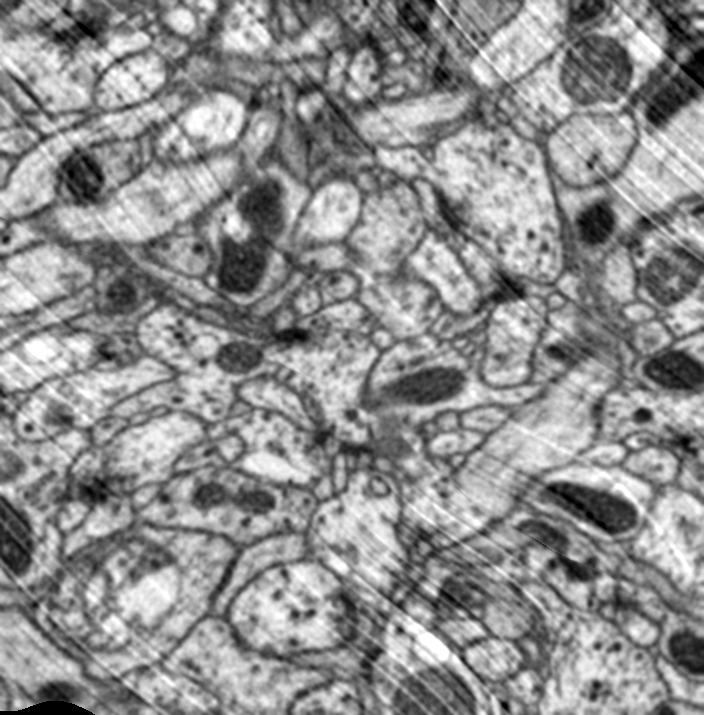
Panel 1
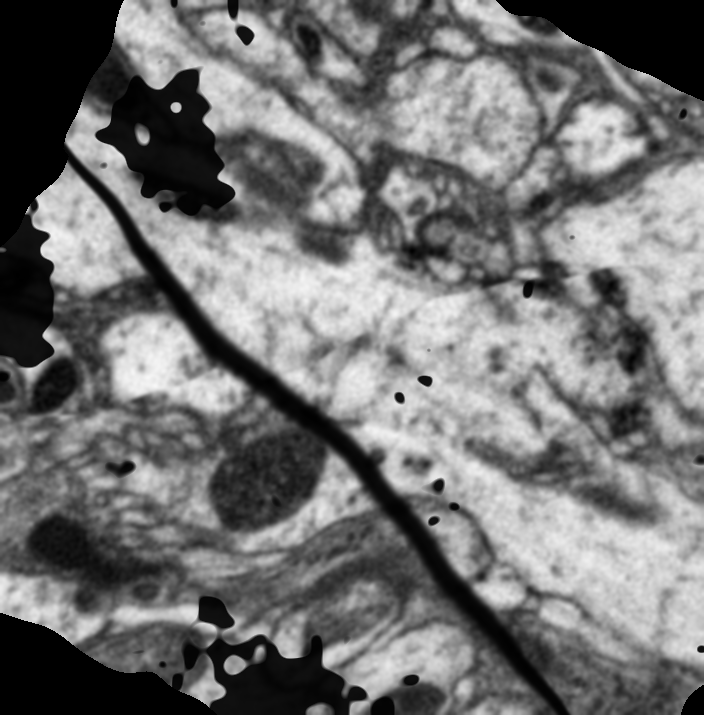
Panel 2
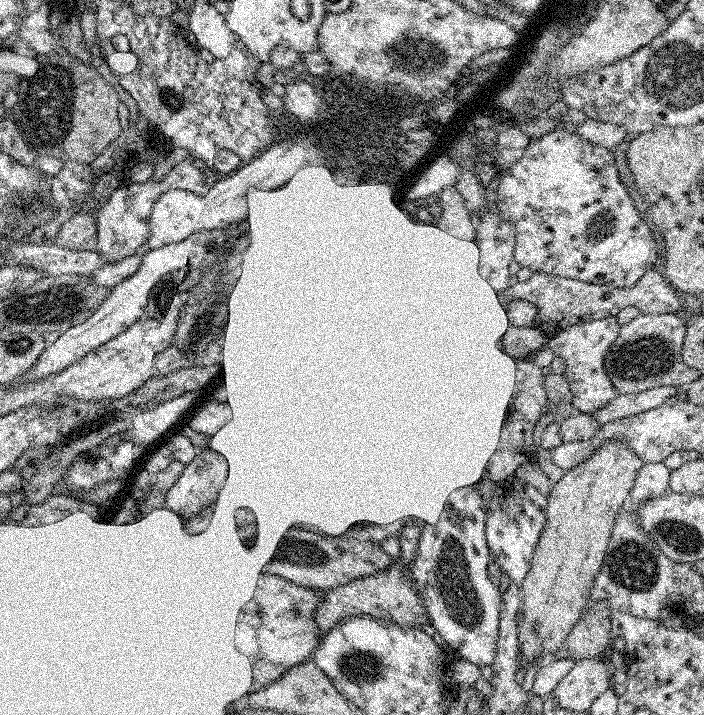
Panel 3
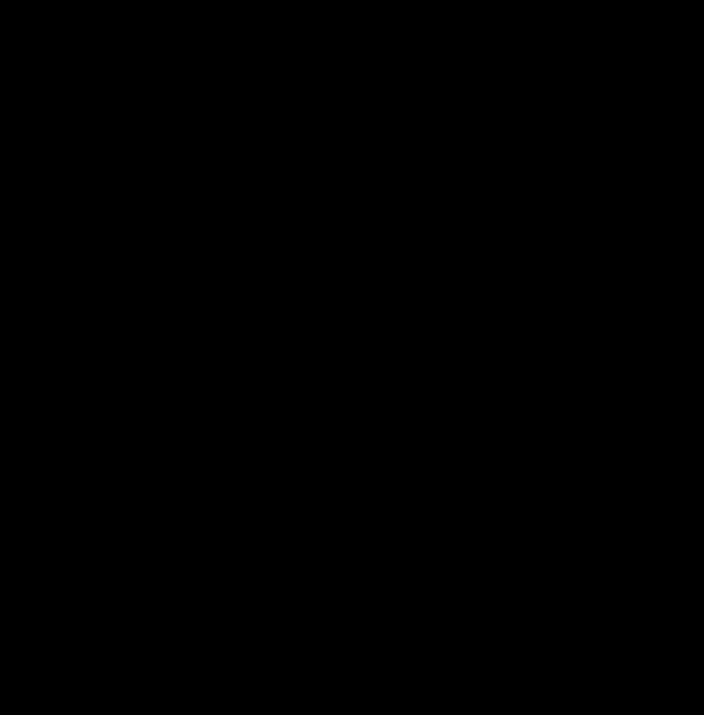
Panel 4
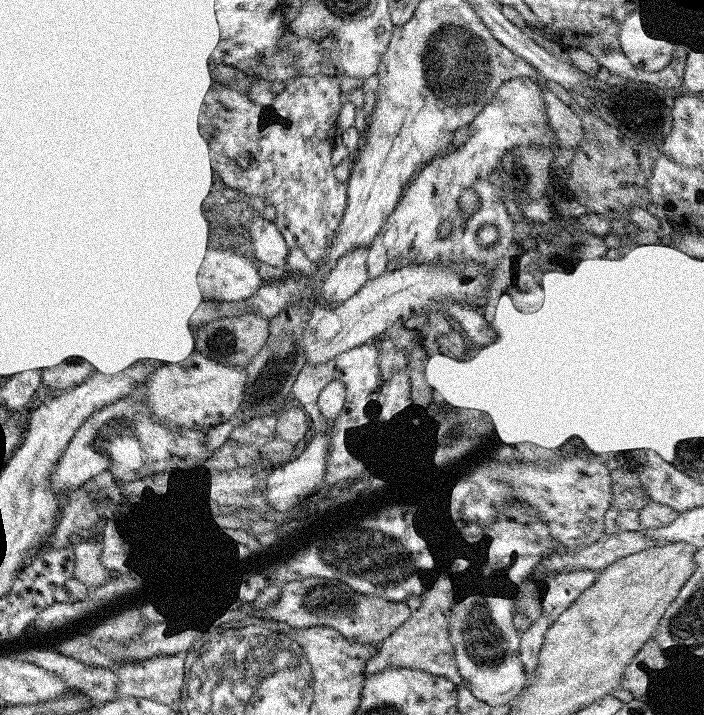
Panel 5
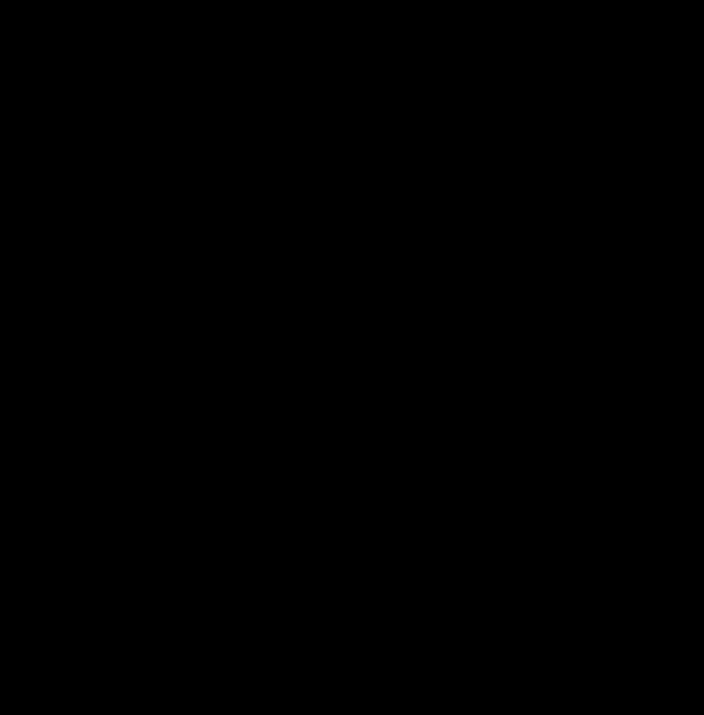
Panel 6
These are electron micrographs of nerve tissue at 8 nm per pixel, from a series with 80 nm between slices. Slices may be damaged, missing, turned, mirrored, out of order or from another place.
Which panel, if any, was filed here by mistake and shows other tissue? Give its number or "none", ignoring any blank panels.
2

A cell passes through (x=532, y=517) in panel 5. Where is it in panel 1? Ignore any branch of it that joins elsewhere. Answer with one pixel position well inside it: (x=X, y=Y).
(x=357, y=536)

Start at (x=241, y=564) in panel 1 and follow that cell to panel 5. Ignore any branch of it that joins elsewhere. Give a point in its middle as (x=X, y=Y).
(x=426, y=643)

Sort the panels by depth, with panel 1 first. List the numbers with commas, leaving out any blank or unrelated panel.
1, 3, 5

